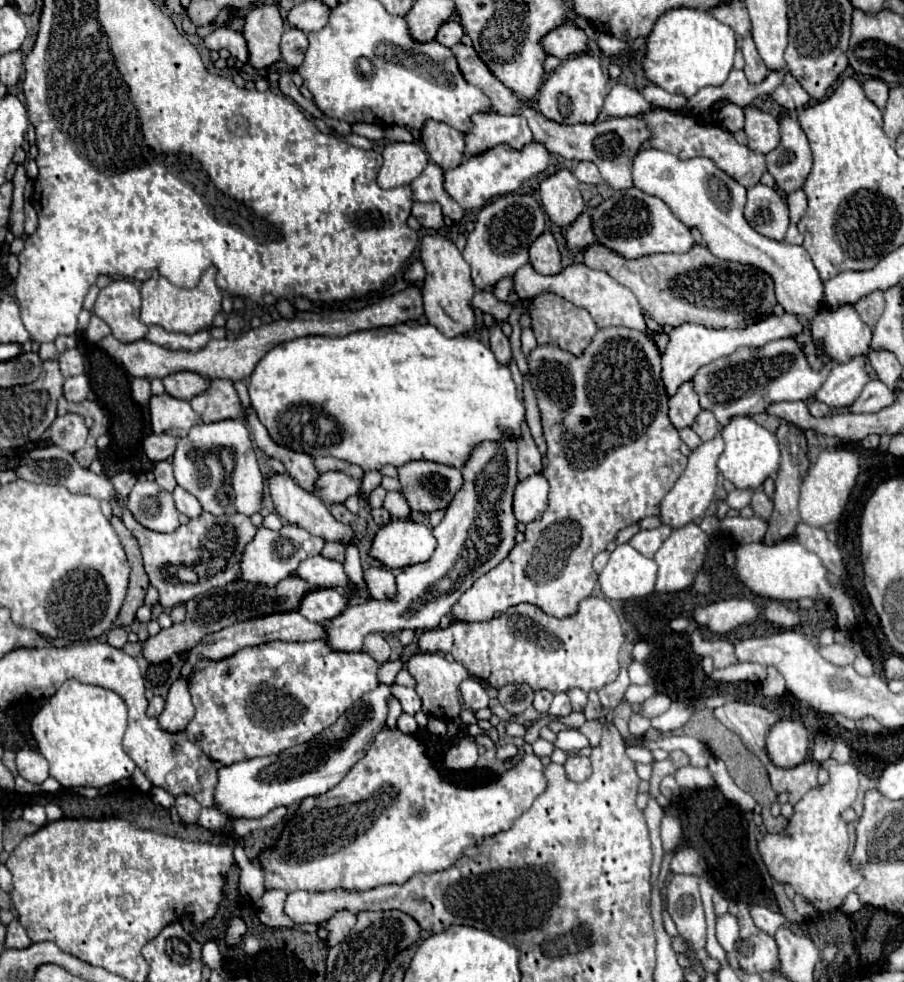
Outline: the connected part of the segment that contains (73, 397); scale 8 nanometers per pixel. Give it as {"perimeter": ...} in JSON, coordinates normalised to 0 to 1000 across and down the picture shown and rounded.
{"perimeter":[[[90,381],[90,383],[79,383],[72,387],[70,391],[70,403],[76,407],[76,409],[92,409],[98,401],[98,389],[96,385]]]}

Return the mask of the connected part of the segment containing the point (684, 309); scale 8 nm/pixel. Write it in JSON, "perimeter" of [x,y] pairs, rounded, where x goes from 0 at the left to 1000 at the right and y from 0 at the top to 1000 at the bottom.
{"perimeter":[[[656,246],[645,255],[645,267],[656,275],[667,275],[674,281],[678,281],[685,289],[691,289],[707,305],[709,314],[718,318],[731,332],[753,332],[758,328],[771,328],[780,330],[784,334],[820,334],[824,330],[833,330],[840,326],[840,322],[855,320],[857,314],[857,297],[855,297],[855,285],[851,279],[835,271],[817,269],[817,267],[804,267],[793,261],[789,261],[780,251],[767,251],[758,259],[720,259],[711,263],[689,263],[680,259],[676,253]]]}

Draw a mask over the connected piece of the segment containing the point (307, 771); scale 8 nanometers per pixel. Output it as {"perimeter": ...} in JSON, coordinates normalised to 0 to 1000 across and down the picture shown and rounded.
{"perimeter":[[[421,697],[413,705],[406,705],[395,717],[390,717],[390,721],[386,721],[386,725],[379,725],[371,737],[366,737],[364,741],[353,745],[346,754],[317,762],[302,770],[278,772],[278,774],[267,774],[267,776],[260,776],[253,780],[244,780],[240,784],[240,800],[238,800],[238,811],[236,811],[240,825],[256,833],[289,833],[306,821],[322,821],[324,817],[331,819],[340,811],[360,809],[364,802],[368,802],[371,798],[375,798],[379,794],[379,790],[386,786],[386,782],[390,778],[395,778],[395,774],[399,774],[399,770],[404,770],[404,766],[408,764],[408,760],[415,754],[415,747],[426,739],[428,709],[433,709],[433,699]]]}

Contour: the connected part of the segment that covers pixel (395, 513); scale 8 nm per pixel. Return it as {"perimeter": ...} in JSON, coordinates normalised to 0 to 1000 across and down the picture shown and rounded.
{"perimeter":[[[428,501],[424,517],[435,525],[435,527],[450,527],[452,525],[452,517],[441,517],[441,501]]]}

